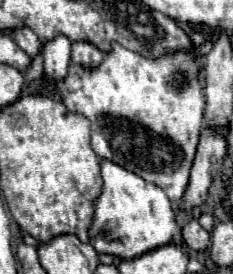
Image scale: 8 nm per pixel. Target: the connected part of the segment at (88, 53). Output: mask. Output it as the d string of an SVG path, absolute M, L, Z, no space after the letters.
M72 42L72 62L82 64L82 66L98 66L102 60L104 52L98 50L94 44L90 42Z

